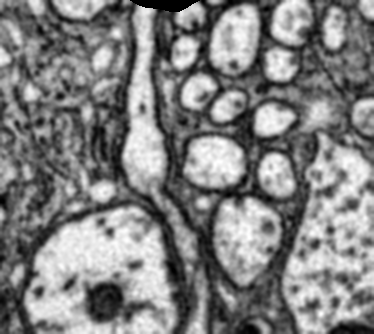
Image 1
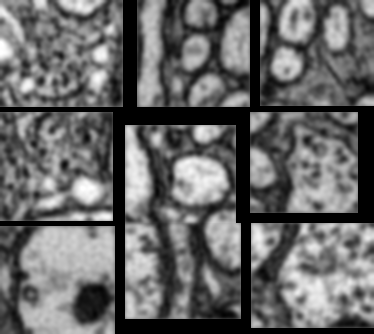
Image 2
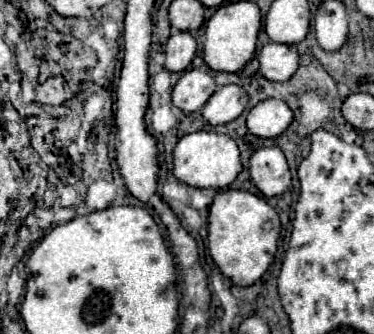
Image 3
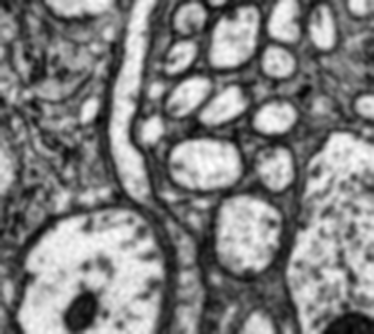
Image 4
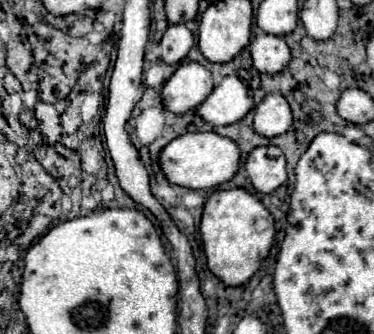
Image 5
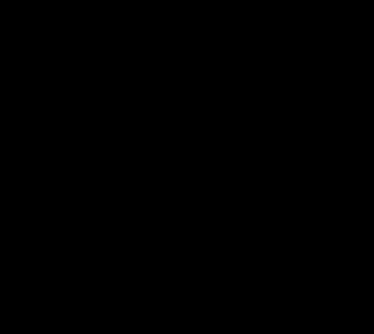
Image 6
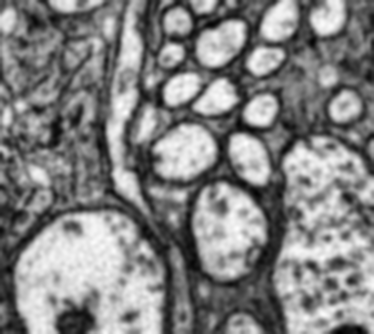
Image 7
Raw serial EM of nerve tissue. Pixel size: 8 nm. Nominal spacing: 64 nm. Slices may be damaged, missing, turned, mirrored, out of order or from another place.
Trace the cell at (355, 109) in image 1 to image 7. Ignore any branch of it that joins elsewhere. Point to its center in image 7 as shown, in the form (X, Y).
(344, 108)

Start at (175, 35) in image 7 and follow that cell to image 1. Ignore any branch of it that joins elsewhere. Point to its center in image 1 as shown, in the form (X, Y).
(191, 14)

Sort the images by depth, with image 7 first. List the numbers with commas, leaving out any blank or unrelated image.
7, 5, 4, 3, 2, 1

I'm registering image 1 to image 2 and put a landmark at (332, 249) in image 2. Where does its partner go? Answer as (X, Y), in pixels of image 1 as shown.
(327, 256)

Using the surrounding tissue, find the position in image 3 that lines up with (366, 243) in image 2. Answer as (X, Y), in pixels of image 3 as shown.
(360, 250)

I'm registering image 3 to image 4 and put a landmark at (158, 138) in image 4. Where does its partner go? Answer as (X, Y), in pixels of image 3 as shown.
(165, 129)

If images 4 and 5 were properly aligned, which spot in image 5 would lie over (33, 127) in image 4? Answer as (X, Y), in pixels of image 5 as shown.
(36, 133)

